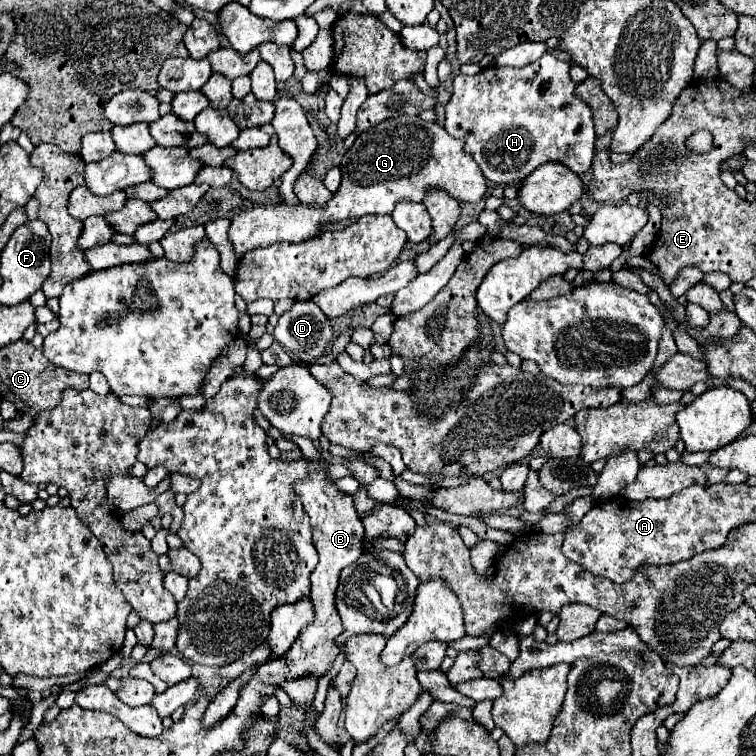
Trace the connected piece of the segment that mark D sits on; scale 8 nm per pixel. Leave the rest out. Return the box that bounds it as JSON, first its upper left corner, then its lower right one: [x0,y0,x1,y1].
[274,302,332,358]

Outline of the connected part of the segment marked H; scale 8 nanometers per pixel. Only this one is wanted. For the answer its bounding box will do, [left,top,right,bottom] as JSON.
[444,52,594,186]

